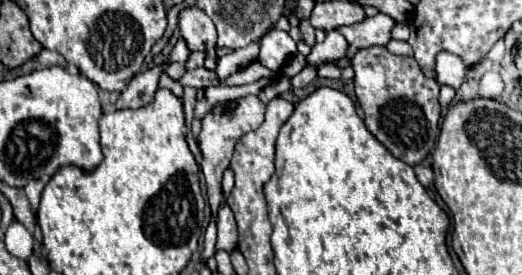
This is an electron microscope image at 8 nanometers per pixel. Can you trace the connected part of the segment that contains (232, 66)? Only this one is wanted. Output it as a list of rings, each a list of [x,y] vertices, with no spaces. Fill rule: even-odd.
[[[259,41],[251,43],[251,47],[227,53],[225,57],[221,57],[217,61],[217,75],[219,75],[219,79],[225,79],[225,77],[233,75],[235,71],[245,69],[251,61],[257,59],[257,55],[259,55]]]

